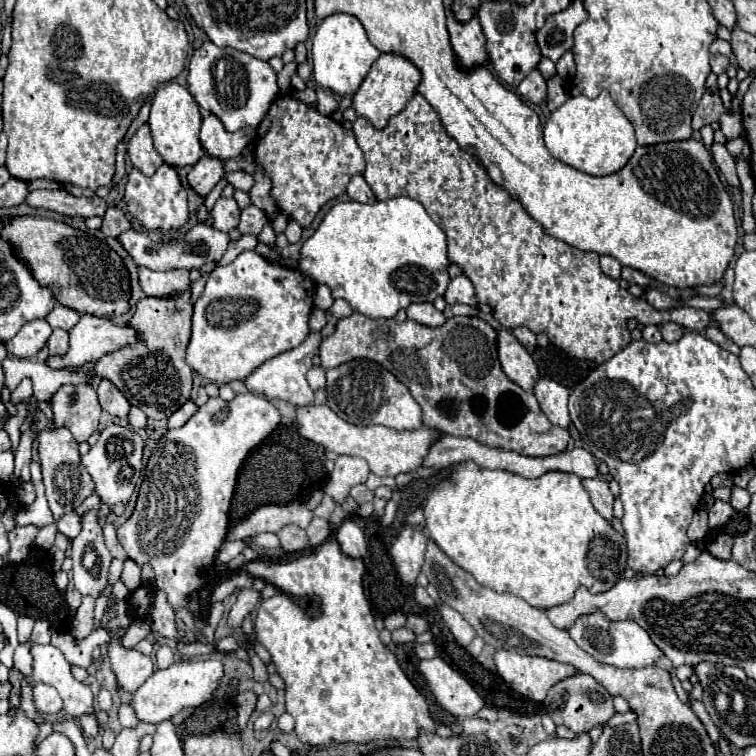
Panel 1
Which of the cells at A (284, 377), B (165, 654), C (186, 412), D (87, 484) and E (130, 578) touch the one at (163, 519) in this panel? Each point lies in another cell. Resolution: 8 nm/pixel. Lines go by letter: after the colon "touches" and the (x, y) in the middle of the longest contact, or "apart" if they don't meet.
A: touches (261, 394)
B: apart
C: touches (186, 422)
D: apart
E: touches (134, 561)

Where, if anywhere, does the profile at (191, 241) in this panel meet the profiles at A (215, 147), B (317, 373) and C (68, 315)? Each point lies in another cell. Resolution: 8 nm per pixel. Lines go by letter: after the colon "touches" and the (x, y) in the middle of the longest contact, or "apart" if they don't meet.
A: apart
B: apart
C: apart

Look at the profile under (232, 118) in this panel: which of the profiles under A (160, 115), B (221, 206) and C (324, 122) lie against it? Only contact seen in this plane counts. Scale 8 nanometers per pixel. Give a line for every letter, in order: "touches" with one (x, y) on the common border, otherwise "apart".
A: touches (193, 97)
B: apart
C: touches (267, 111)

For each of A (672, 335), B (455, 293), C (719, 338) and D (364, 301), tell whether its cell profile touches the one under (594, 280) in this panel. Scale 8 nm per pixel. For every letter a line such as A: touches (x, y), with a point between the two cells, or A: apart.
A: touches (674, 322)
B: touches (476, 294)
C: touches (710, 326)
D: touches (427, 214)

